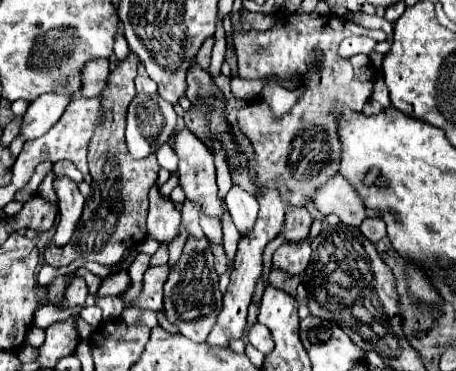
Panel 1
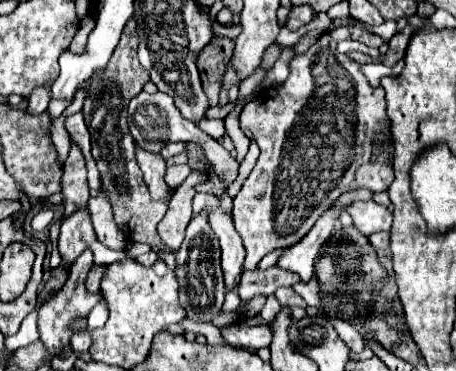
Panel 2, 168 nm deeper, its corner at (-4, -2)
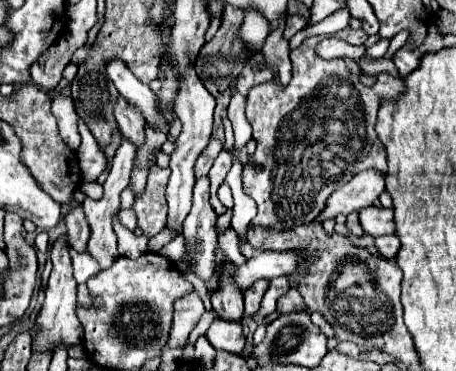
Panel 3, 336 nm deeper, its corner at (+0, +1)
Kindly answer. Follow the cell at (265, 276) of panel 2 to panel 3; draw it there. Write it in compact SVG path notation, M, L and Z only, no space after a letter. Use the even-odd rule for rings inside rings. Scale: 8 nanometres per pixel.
M261 279L261 281L255 281L249 289L245 289L245 315L255 315L257 309L259 309L259 303L261 303L261 297L263 293L267 291L269 287L269 281Z

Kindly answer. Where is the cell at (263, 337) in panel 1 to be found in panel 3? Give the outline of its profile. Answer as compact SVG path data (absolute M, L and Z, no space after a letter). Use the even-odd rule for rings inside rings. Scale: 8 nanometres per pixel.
M217 317L205 335L215 349L223 349L229 353L241 353L245 345L241 321L221 321Z

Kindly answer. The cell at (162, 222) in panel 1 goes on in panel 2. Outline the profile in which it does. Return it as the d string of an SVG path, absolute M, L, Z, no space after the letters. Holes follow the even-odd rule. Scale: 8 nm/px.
M135 144L135 158L143 170L145 182L149 186L151 198L161 198L167 200L169 198L169 186L165 184L163 176L165 176L165 160L161 158L161 154L153 154L141 146Z

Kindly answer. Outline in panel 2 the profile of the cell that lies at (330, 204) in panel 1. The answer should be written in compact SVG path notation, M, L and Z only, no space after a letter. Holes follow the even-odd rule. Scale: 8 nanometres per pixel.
M373 200L353 202L349 206L349 214L351 214L357 230L363 232L363 236L371 236L375 232L389 230L391 222L393 222L393 214L387 208L375 204Z

